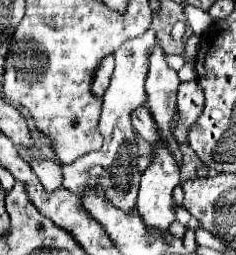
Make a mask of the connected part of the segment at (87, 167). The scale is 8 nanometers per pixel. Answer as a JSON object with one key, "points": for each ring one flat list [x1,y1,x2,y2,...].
{"points":[[148,29,144,34,136,36,134,40,124,42,116,52,116,68,112,74,112,82,104,94,104,106,102,106,102,116,100,116,100,132,104,138,104,144,98,152,90,152,82,158,78,158,70,166,62,166,64,170,64,186,74,192,78,198,84,196,86,188,96,190,98,196,106,198,112,206,122,208,122,212,132,214,136,208,136,198,138,198,138,186,140,186,140,170,138,170,138,140,136,140,136,130,130,122,130,114,138,110,138,106,146,104,146,90,144,90,144,80,146,80,146,70,148,70,148,58,150,50,154,48,157,36,154,30]]}

